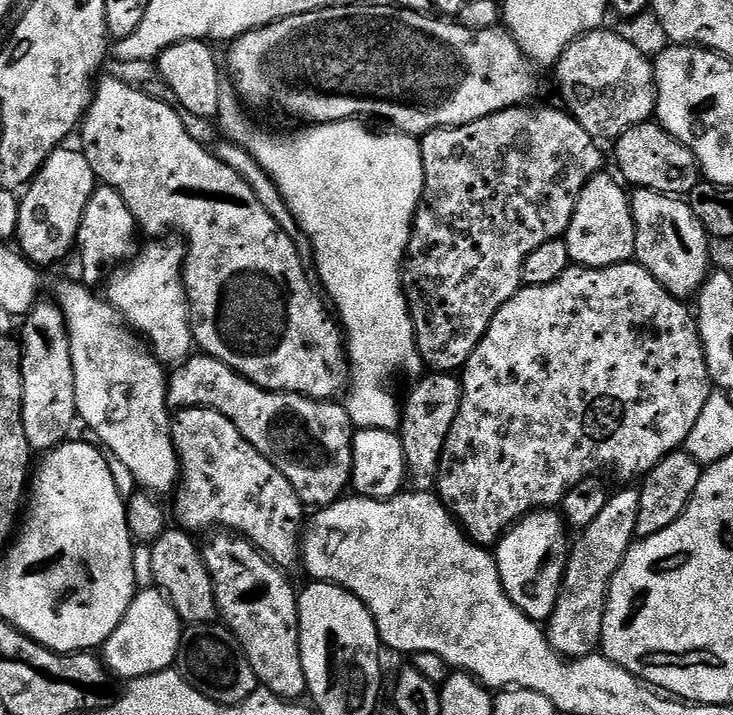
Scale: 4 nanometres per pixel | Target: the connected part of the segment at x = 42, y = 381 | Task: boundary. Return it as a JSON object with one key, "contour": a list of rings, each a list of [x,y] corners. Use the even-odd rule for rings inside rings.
{"contour":[[[37,303],[36,307],[23,317],[24,342],[20,349],[20,369],[22,370],[22,402],[20,421],[26,430],[28,447],[36,454],[47,454],[69,439],[72,427],[78,424],[76,415],[76,395],[74,394],[74,362],[70,354],[70,334],[66,318],[59,303]]]}

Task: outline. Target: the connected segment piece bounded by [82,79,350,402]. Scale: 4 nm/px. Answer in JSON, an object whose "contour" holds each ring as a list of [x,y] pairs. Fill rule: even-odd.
{"contour":[[[101,79],[95,85],[95,96],[92,105],[89,106],[88,112],[85,113],[83,118],[83,154],[90,162],[97,181],[103,182],[107,187],[118,190],[118,194],[122,194],[126,206],[130,206],[130,214],[134,214],[137,225],[143,231],[145,228],[152,235],[149,237],[163,237],[160,235],[163,232],[170,231],[171,228],[184,235],[182,237],[183,243],[186,245],[184,289],[188,295],[188,306],[192,313],[192,339],[195,347],[203,355],[213,356],[215,360],[221,360],[223,364],[233,368],[239,376],[245,376],[250,382],[254,382],[260,388],[267,388],[270,392],[293,392],[295,396],[308,396],[311,400],[335,401],[339,397],[336,395],[340,391],[343,393],[349,383],[350,364],[346,359],[346,348],[341,337],[340,340],[336,337],[336,328],[338,332],[337,321],[333,317],[332,321],[328,316],[308,316],[308,308],[312,308],[316,304],[316,292],[312,289],[311,282],[308,281],[308,272],[304,269],[303,262],[300,261],[300,252],[296,249],[297,241],[280,229],[278,222],[266,210],[266,206],[262,206],[256,191],[233,168],[221,162],[216,157],[215,151],[208,149],[207,152],[188,133],[188,128],[184,125],[185,117],[171,103],[168,105],[164,100],[155,100],[154,97],[147,96],[146,93],[139,92],[136,88],[131,88],[124,80],[103,80]]]}

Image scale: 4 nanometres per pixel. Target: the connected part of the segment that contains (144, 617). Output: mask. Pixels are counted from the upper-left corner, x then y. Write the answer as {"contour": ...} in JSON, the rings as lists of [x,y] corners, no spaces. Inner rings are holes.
{"contour":[[[149,586],[145,592],[144,589],[137,591],[118,630],[114,630],[114,634],[110,634],[102,646],[102,659],[113,677],[131,682],[139,676],[169,671],[177,663],[180,639],[183,637],[182,621],[174,606],[159,588]]]}

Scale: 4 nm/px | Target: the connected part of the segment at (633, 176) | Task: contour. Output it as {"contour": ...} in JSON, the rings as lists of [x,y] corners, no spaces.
{"contour":[[[643,123],[633,124],[614,141],[616,164],[620,167],[619,175],[623,183],[633,189],[649,188],[665,194],[687,193],[698,180],[698,165],[692,151],[660,127],[659,123]]]}

